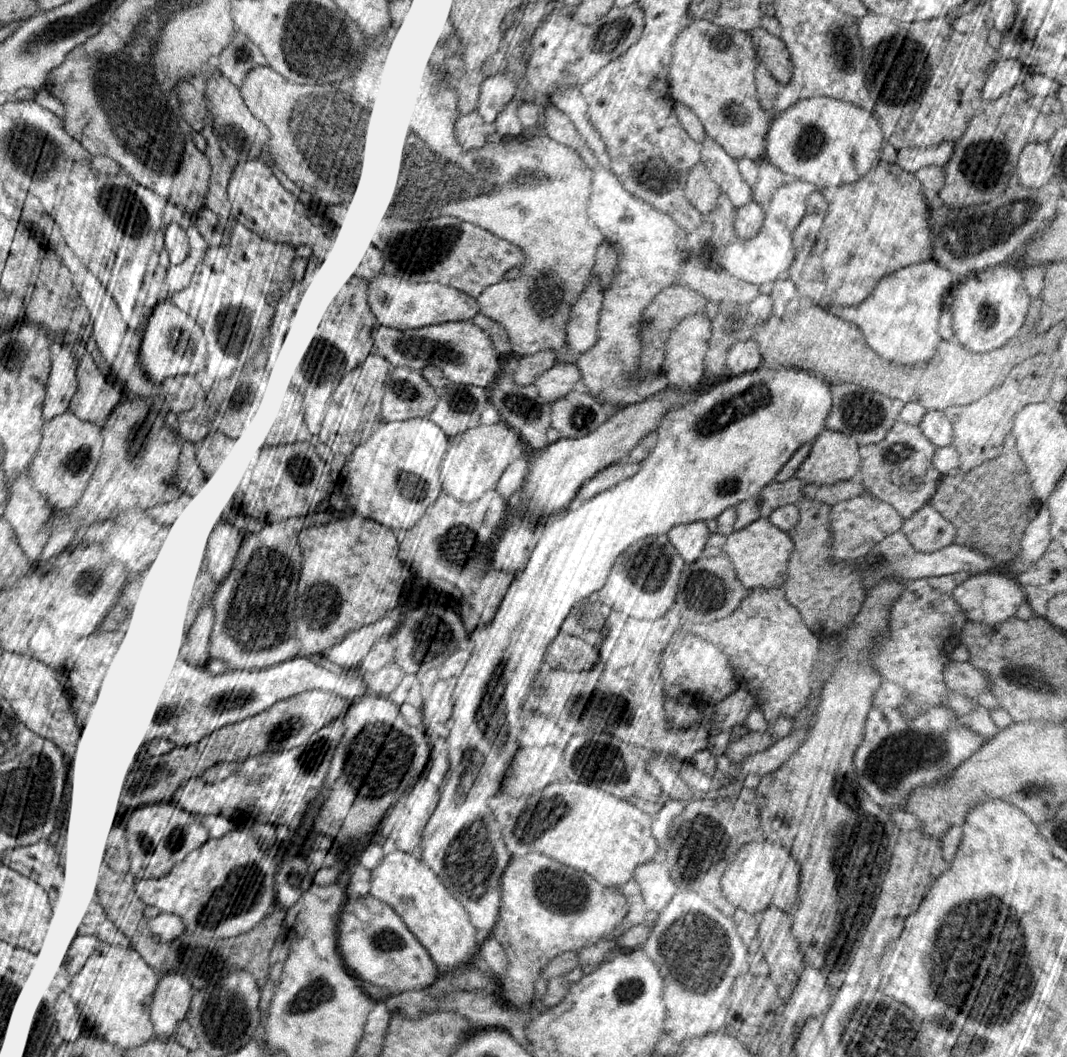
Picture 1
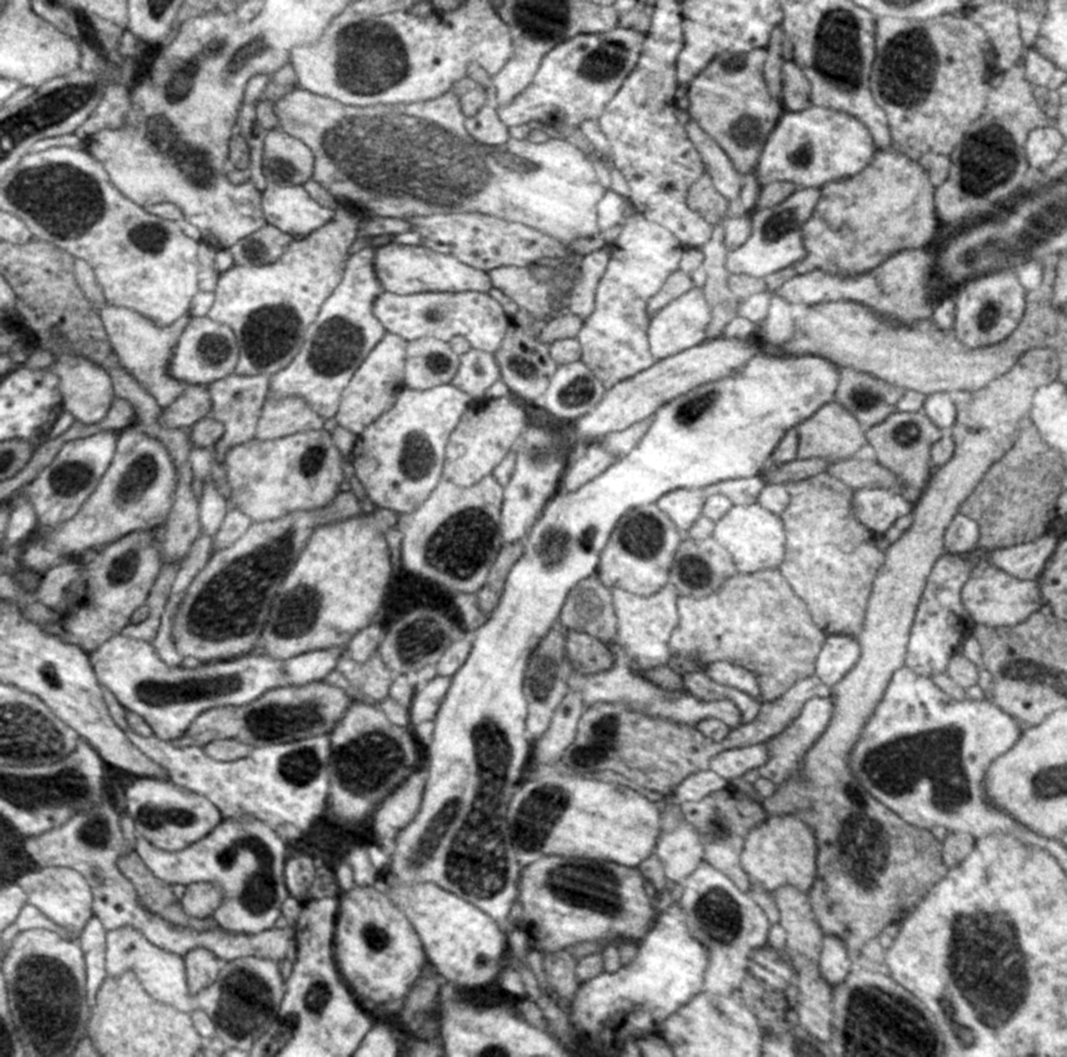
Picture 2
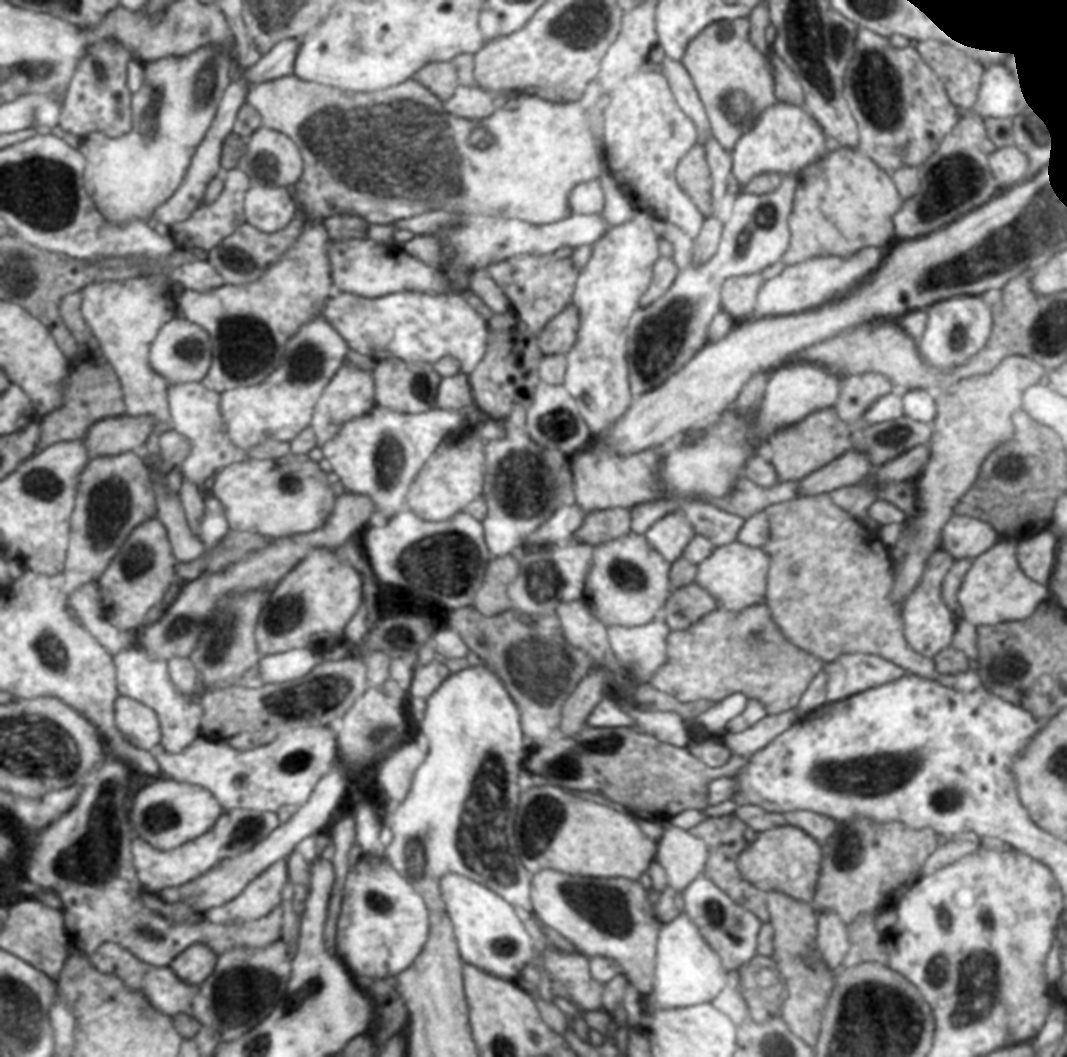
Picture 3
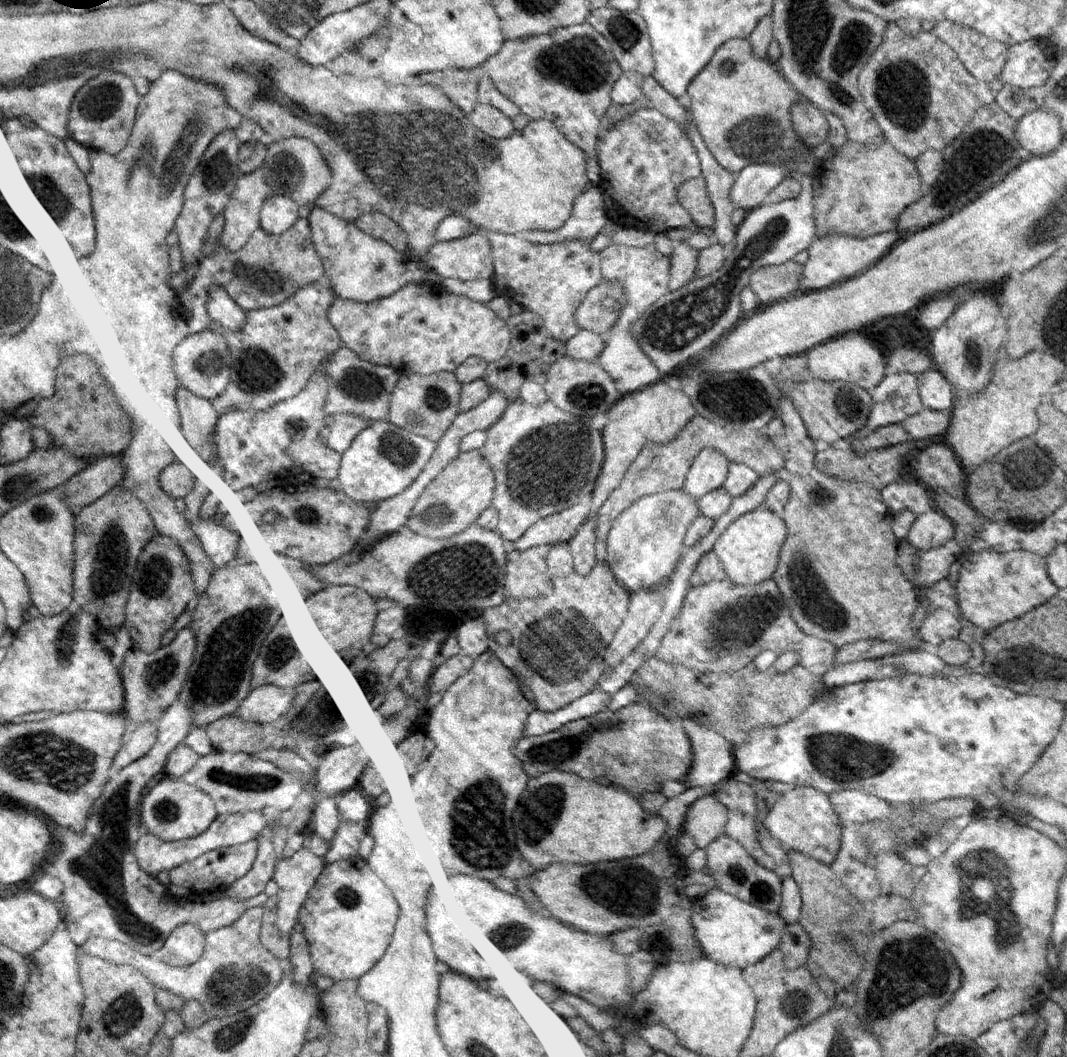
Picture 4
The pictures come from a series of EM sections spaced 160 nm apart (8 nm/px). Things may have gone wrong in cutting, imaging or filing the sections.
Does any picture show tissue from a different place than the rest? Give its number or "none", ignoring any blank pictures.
none

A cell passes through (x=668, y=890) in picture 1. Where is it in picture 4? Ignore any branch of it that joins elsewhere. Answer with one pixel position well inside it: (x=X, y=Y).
(x=706, y=820)

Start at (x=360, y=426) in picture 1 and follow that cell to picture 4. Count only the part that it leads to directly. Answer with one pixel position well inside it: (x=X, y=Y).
(x=345, y=427)

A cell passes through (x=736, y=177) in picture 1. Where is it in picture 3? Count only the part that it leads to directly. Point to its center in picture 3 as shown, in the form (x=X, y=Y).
(x=682, y=88)

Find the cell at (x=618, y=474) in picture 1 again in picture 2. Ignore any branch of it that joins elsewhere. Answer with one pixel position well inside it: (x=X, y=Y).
(x=596, y=460)

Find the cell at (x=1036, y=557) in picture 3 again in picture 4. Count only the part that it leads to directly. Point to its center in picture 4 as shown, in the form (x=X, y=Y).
(x=1060, y=564)

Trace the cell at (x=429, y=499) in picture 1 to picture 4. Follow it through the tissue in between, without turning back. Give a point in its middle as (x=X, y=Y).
(x=385, y=459)

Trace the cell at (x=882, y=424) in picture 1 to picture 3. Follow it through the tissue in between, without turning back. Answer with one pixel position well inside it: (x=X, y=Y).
(x=857, y=395)

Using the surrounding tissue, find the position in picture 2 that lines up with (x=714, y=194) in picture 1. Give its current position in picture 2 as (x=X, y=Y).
(x=713, y=199)

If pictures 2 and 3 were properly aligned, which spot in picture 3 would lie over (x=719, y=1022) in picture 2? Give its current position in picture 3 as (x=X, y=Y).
(x=707, y=1041)

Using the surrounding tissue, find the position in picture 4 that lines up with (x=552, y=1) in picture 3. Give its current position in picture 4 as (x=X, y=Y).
(x=562, y=29)

